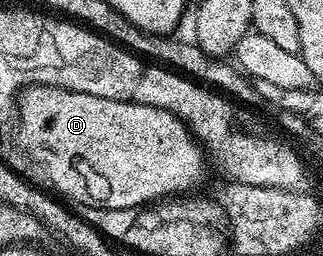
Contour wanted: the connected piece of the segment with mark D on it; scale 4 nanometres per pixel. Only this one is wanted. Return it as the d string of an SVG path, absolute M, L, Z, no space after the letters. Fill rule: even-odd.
M28 83L20 90L16 99L16 112L18 114L18 141L28 157L32 158L43 170L43 176L57 189L61 198L74 201L77 206L89 205L94 208L124 208L140 209L149 203L156 203L161 199L171 198L173 195L184 195L204 177L205 152L198 141L192 136L192 130L179 121L174 114L165 109L139 105L118 99L102 99L98 95L86 95L82 91L61 89L59 85L51 83Z

